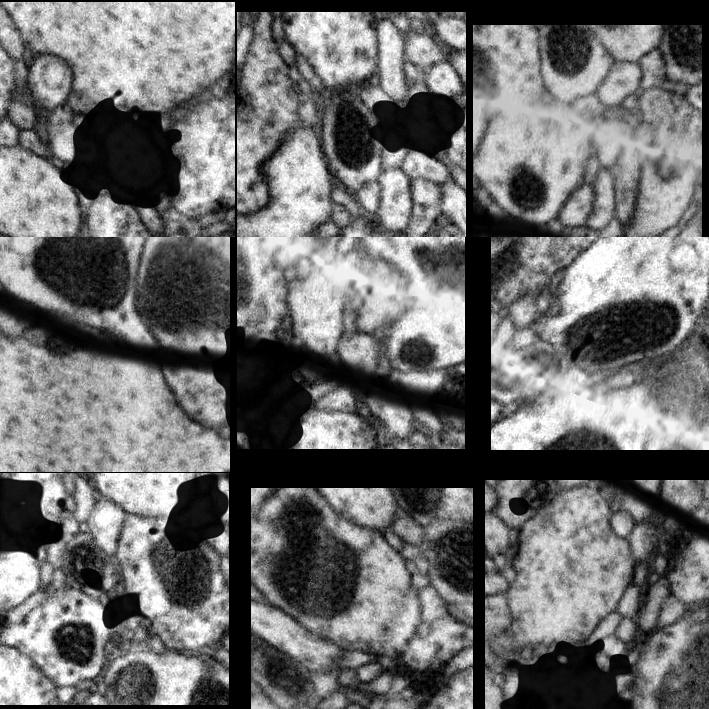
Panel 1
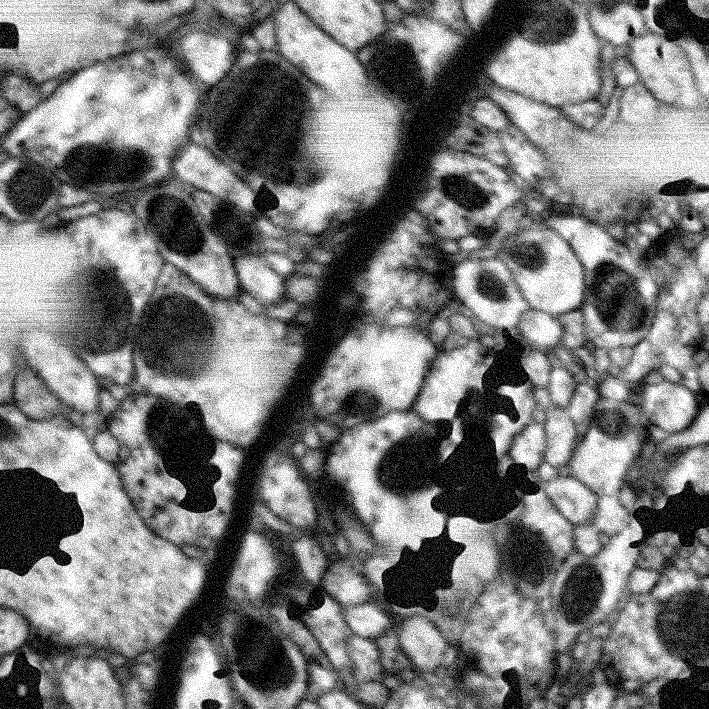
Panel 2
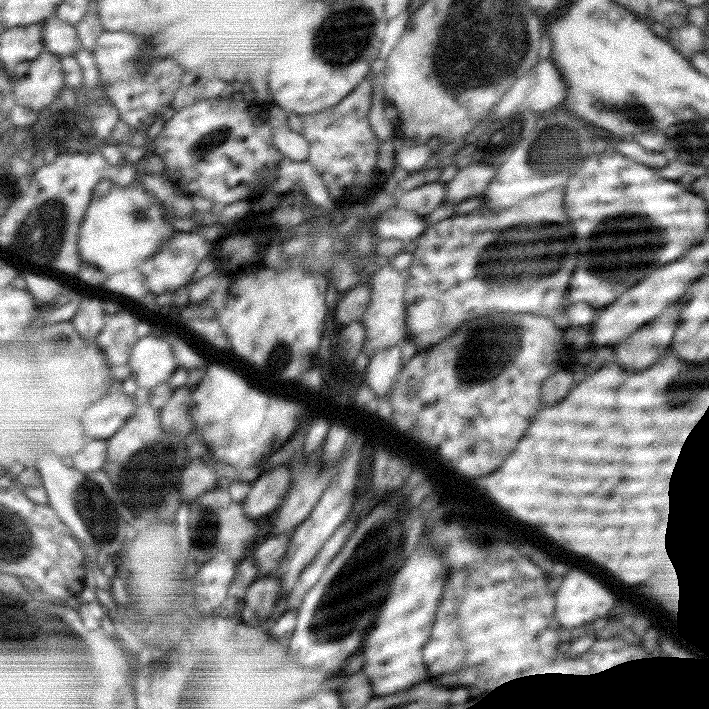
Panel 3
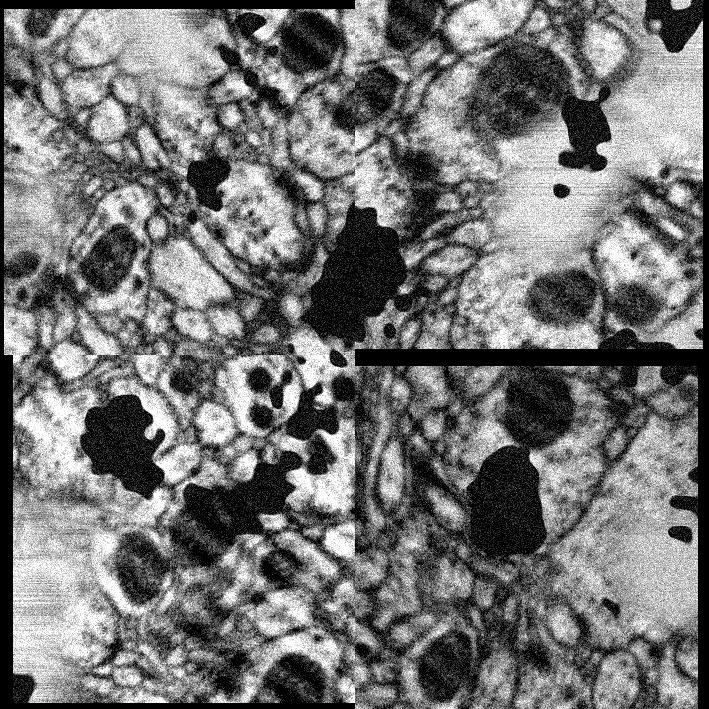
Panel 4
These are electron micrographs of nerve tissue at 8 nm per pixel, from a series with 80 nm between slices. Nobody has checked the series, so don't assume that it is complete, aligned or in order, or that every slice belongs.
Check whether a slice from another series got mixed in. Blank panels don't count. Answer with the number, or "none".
none

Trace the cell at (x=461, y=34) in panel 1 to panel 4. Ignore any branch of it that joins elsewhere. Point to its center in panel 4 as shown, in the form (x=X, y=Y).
(x=343, y=540)

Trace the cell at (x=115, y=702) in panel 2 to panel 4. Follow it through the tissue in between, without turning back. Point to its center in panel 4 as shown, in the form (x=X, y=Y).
(x=617, y=683)

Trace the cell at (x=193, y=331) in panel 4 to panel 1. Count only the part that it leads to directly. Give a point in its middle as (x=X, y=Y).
(x=623, y=79)

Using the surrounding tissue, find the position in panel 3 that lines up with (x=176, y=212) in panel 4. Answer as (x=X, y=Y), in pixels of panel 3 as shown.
(x=125, y=170)

